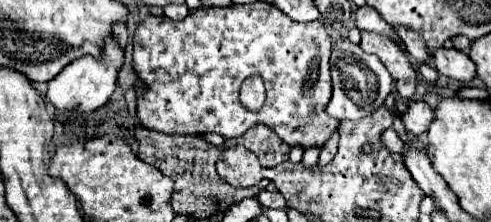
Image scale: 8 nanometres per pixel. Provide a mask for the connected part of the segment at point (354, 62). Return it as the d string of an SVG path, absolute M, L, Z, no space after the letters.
M341 39L333 45L331 53L331 77L333 77L333 97L327 105L327 113L339 121L343 119L363 119L371 115L375 109L379 109L385 101L385 97L391 91L391 75L385 69L385 65L375 59L367 59L369 53L365 53L359 45L353 45L349 39Z

